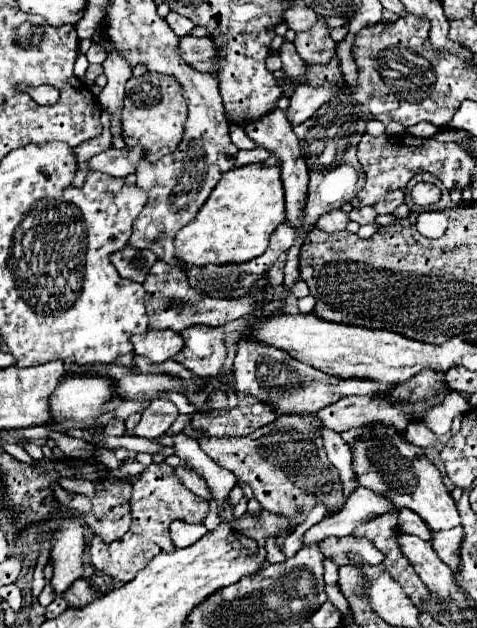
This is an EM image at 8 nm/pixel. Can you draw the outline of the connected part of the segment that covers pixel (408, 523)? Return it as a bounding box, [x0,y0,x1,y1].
[399,509,431,541]

